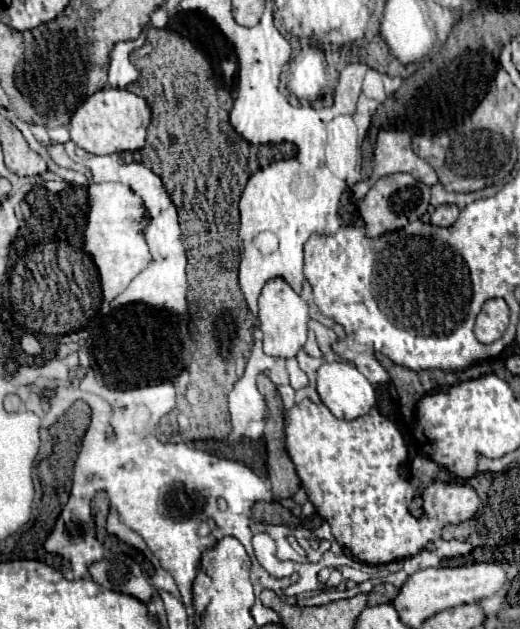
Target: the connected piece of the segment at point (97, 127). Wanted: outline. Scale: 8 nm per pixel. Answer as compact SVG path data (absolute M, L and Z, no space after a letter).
M100 89L84 101L72 115L68 131L76 147L92 155L110 155L120 151L136 151L144 145L146 127L150 123L150 109L146 99L120 89Z

